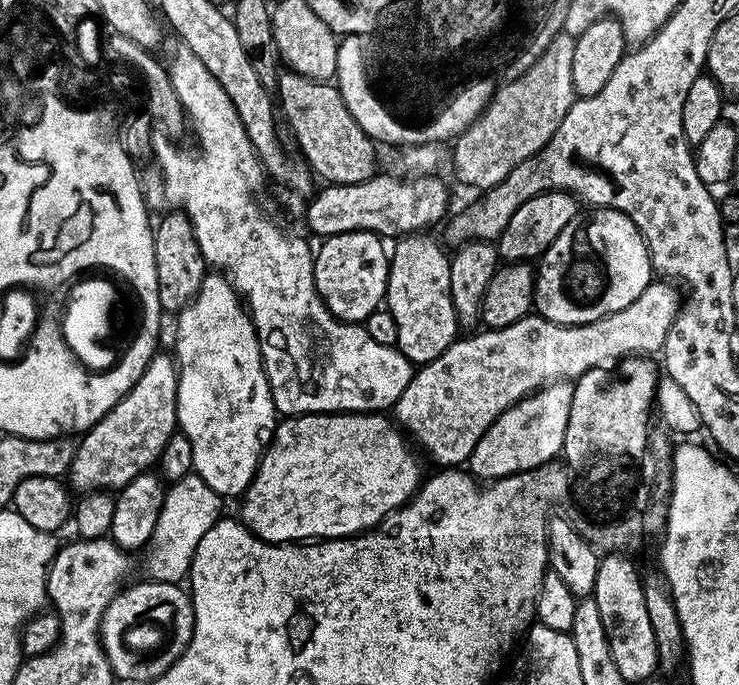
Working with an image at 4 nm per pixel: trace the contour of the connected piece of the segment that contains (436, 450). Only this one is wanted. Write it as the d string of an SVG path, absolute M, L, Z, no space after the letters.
M660 278L648 284L646 290L642 290L642 294L626 306L626 310L606 314L606 318L598 318L598 322L559 324L538 314L529 314L518 322L510 322L510 326L480 330L477 336L461 335L446 351L438 354L438 358L419 365L413 371L410 386L402 390L402 398L398 398L396 403L395 423L407 433L411 443L421 453L429 452L433 462L441 469L467 465L482 434L486 434L492 423L522 398L540 391L547 384L555 384L557 380L575 381L577 376L586 374L591 368L611 365L625 356L659 353L666 342L666 334L670 334L670 326L674 326L676 315L680 313L681 303L682 296L677 285Z

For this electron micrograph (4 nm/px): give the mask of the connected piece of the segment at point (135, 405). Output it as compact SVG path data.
M157 354L142 370L142 378L93 428L79 437L66 480L77 493L119 490L159 461L162 446L178 430L178 365L171 355Z

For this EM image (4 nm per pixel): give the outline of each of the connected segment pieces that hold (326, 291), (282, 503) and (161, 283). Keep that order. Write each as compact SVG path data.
M347 232L327 237L314 252L314 282L322 302L336 316L349 324L366 321L385 303L388 294L390 252L375 232Z
M317 412L303 416L289 416L281 419L272 434L272 440L260 457L260 465L250 482L250 486L244 491L239 501L239 519L249 532L253 532L259 540L267 540L270 544L290 544L293 542L316 542L322 540L341 540L343 536L359 536L361 532L375 529L383 525L384 519L391 512L395 512L415 496L422 483L420 476L421 457L414 451L409 437L387 415L378 412Z
M173 209L164 215L166 216L156 228L154 244L151 244L150 251L154 254L161 309L165 313L176 314L196 296L201 288L201 282L207 275L208 265L197 244L197 239L194 238L193 224L183 209Z

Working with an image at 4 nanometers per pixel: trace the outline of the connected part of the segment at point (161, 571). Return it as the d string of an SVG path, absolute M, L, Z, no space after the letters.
M195 474L183 476L180 480L171 481L164 493L164 505L158 514L158 526L147 545L148 573L153 580L165 580L174 584L184 579L192 571L192 559L198 550L198 542L202 542L206 530L221 519L220 504L222 498L202 478Z

